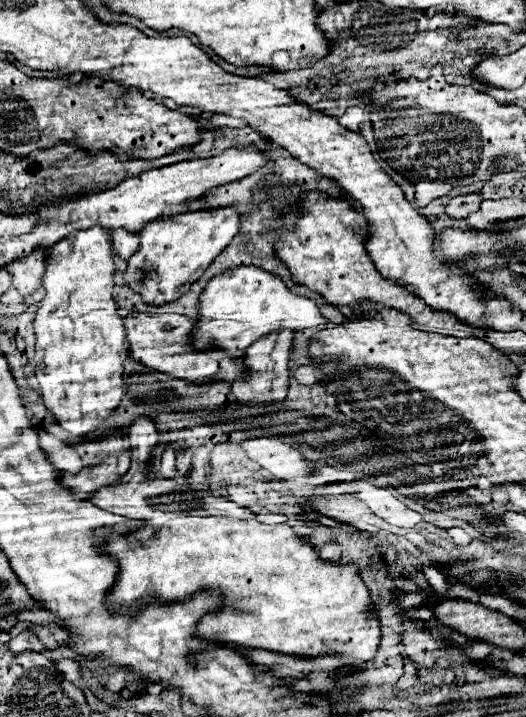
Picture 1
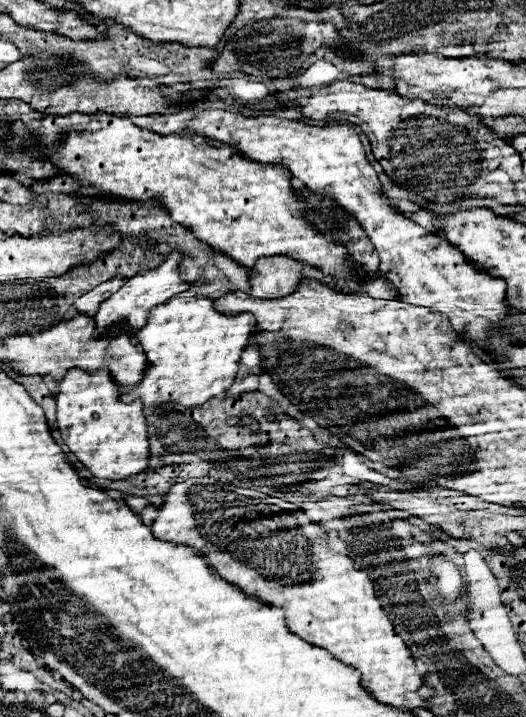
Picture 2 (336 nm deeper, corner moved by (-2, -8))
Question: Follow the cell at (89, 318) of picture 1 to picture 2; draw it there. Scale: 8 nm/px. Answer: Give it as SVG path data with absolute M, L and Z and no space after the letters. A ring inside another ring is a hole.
M69 368L63 380L59 380L59 394L55 400L61 438L93 476L121 480L147 468L149 442L143 404L141 400L123 402L121 386L113 380L109 370L85 372L81 368Z

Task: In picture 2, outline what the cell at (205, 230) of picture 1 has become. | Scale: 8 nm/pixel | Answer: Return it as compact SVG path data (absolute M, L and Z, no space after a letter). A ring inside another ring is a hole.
M173 250L161 266L157 266L153 270L141 270L135 276L127 278L125 286L119 292L115 292L113 296L109 296L109 300L105 300L99 306L99 312L95 314L95 324L97 324L95 332L105 334L109 326L123 324L123 322L129 324L133 330L139 330L147 322L147 316L155 306L169 302L173 296L177 296L183 290L189 290L191 284L181 280L181 270L179 270L181 260L183 260L183 252Z

